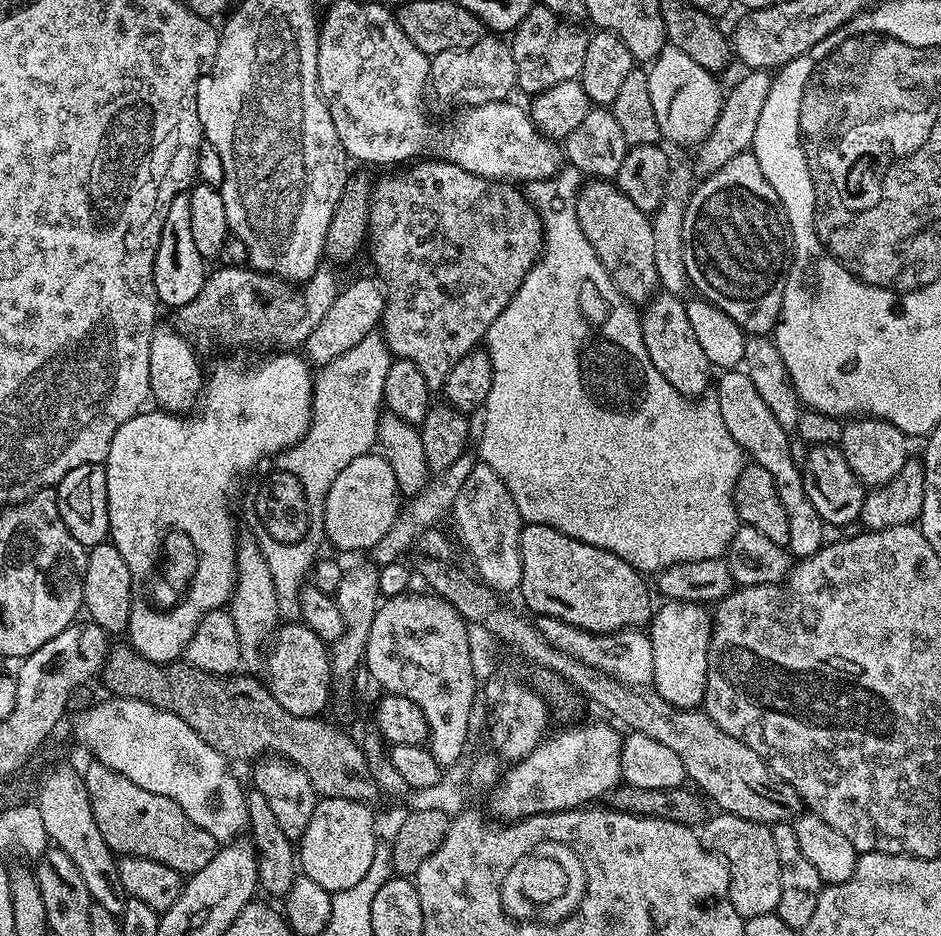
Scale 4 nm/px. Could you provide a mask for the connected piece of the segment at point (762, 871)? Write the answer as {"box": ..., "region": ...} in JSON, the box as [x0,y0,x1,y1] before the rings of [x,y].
{"box":[698,812,782,918],"region":[[[720,812],[704,821],[698,835],[702,846],[719,853],[728,865],[728,897],[734,910],[745,918],[775,913],[778,894],[782,894],[782,866],[778,866],[778,846],[774,846],[771,827]]]}

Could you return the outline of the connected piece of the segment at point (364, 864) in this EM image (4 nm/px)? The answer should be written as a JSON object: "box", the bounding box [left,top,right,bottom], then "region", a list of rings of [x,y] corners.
{"box":[298,796,378,892],"region":[[[337,796],[323,797],[310,814],[310,826],[298,842],[298,868],[303,875],[318,882],[322,890],[341,892],[362,882],[378,847],[376,820],[367,803]]]}

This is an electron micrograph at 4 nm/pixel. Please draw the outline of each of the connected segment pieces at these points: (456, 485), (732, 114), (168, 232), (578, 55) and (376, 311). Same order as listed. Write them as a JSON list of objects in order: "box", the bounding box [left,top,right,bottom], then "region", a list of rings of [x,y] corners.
[{"box":[370,450,478,567],"region":[[[469,450],[462,454],[462,458],[458,458],[457,461],[449,467],[449,469],[437,473],[434,477],[429,479],[427,486],[416,496],[411,497],[406,503],[399,509],[398,515],[395,518],[394,523],[391,526],[391,530],[384,534],[380,538],[379,542],[374,548],[371,549],[370,558],[371,561],[376,564],[377,567],[383,567],[390,564],[397,563],[400,559],[403,559],[404,552],[412,545],[412,547],[419,541],[422,533],[428,528],[435,527],[440,518],[445,517],[446,513],[451,511],[454,502],[458,498],[458,493],[462,490],[463,483],[470,476],[474,466],[478,462],[478,456],[475,451]]]},{"box":[696,70,773,178],"region":[[[748,70],[743,73],[745,76],[733,86],[727,89],[724,104],[720,108],[718,114],[718,122],[714,122],[714,130],[710,130],[710,134],[699,145],[696,154],[696,172],[697,177],[703,178],[709,176],[711,172],[722,170],[722,166],[726,166],[726,162],[730,162],[730,158],[738,158],[738,154],[749,151],[754,142],[754,130],[758,130],[758,118],[762,115],[762,106],[766,106],[766,94],[770,94],[770,86],[773,77],[764,70]]]},{"box":[154,194,206,310],"region":[[[181,194],[174,198],[174,202],[170,202],[170,210],[166,210],[166,222],[162,222],[162,234],[154,258],[156,299],[169,310],[186,306],[186,302],[194,302],[194,298],[198,298],[198,290],[202,290],[205,279],[206,261],[198,254],[198,246],[194,246],[190,231],[190,198],[187,194]]]},{"box":[510,2,589,97],"region":[[[543,2],[522,18],[522,22],[510,36],[510,47],[514,66],[516,67],[516,88],[528,92],[529,97],[550,90],[550,86],[558,86],[558,82],[566,82],[579,77],[582,62],[586,58],[586,46],[589,33],[579,32],[575,23],[563,19],[554,10],[550,10]]]},{"box":[302,279,386,366],"region":[[[371,279],[356,280],[349,288],[348,285],[343,287],[338,298],[334,300],[334,306],[330,306],[326,318],[322,318],[322,322],[318,322],[318,326],[314,326],[314,330],[305,338],[302,348],[313,365],[323,366],[334,362],[380,328],[386,293],[379,279]]]}]

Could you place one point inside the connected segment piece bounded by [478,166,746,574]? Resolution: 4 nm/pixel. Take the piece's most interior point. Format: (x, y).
(590, 440)

